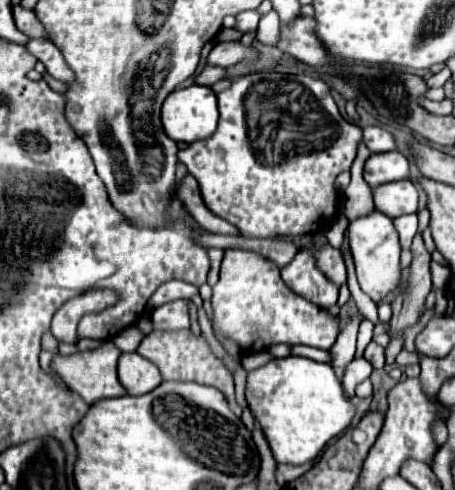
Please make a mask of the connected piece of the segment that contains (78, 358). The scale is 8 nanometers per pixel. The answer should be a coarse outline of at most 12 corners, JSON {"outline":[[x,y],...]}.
{"outline":[[112,341],[70,357],[52,369],[88,405],[126,395]]}

